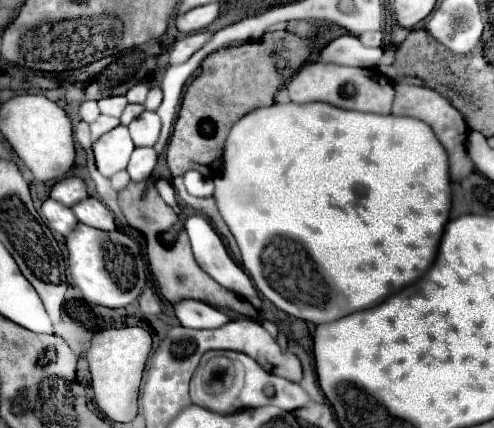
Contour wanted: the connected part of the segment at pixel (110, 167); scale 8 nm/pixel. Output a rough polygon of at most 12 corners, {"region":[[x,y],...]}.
{"region":[[125,126],[103,134],[95,162],[103,176],[125,170],[133,142]]}

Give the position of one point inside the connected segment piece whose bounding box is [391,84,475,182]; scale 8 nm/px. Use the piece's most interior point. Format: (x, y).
(448, 125)

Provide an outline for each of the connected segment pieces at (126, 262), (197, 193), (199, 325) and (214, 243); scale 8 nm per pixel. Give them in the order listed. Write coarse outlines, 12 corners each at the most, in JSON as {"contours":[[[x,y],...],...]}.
{"contours":[[[79,224],[67,236],[85,302],[125,308],[147,282],[123,232]],[[197,170],[187,172],[185,188],[191,196],[213,196],[215,184]],[[203,302],[175,304],[181,326],[214,329],[227,316]],[[209,218],[185,222],[197,264],[259,306],[251,278],[231,260]]]}

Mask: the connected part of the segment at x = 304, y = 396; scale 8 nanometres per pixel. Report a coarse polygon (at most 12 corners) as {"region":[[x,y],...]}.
{"region":[[245,364],[243,408],[277,406],[291,412],[311,402],[299,384]]}

